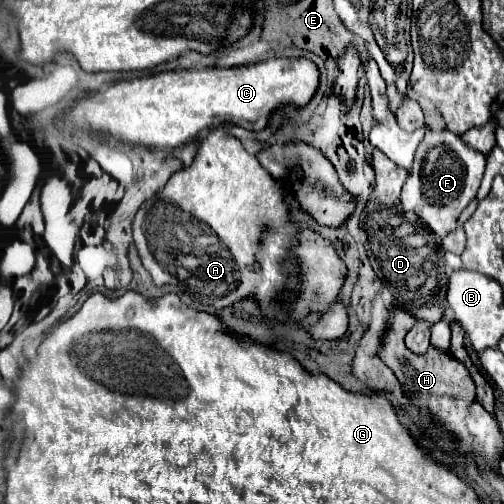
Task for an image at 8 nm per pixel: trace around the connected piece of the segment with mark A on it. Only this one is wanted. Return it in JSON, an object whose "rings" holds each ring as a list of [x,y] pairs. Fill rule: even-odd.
{"rings":[[[216,128],[216,130],[212,130],[206,138],[202,138],[200,144],[198,144],[198,154],[196,154],[194,162],[192,162],[188,168],[182,168],[180,172],[172,174],[170,180],[168,180],[168,184],[164,186],[164,190],[162,190],[160,194],[156,194],[148,204],[144,204],[144,208],[140,208],[140,212],[138,212],[136,218],[134,218],[134,244],[136,244],[136,248],[138,248],[138,254],[140,254],[140,260],[142,260],[144,268],[150,272],[152,280],[154,280],[158,286],[164,286],[164,284],[174,284],[174,286],[176,286],[176,284],[186,284],[190,290],[198,290],[198,294],[202,294],[204,302],[206,302],[206,304],[212,304],[214,308],[228,308],[228,306],[232,306],[232,304],[236,304],[236,302],[240,302],[240,300],[244,300],[244,298],[252,298],[252,300],[258,302],[258,308],[260,308],[260,312],[262,312],[266,318],[278,320],[278,322],[294,322],[294,324],[298,324],[298,322],[302,322],[310,312],[318,312],[318,320],[316,320],[312,326],[308,326],[308,332],[310,332],[312,340],[338,340],[338,338],[342,338],[344,332],[348,330],[348,310],[346,310],[346,306],[340,302],[340,288],[342,288],[344,278],[346,278],[346,264],[344,264],[342,258],[338,256],[334,244],[332,244],[330,240],[326,240],[324,236],[320,236],[318,232],[310,230],[306,224],[302,224],[302,222],[292,222],[292,220],[290,220],[290,208],[288,208],[288,204],[284,202],[282,184],[280,184],[278,180],[274,180],[272,176],[268,176],[268,172],[262,168],[262,164],[258,162],[258,158],[252,156],[252,154],[248,154],[248,152],[242,148],[242,144],[240,144],[236,138],[228,136],[222,128]],[[288,256],[296,258],[298,264],[302,266],[302,274],[300,274],[298,280],[290,280],[288,274],[284,272],[284,260],[286,260]],[[258,262],[260,262],[260,270],[256,272],[254,266],[256,266]],[[288,290],[294,290],[294,292],[296,292],[296,300],[292,302],[292,314],[284,314],[284,310],[282,310],[282,304],[286,302],[284,292],[288,292]]]}

